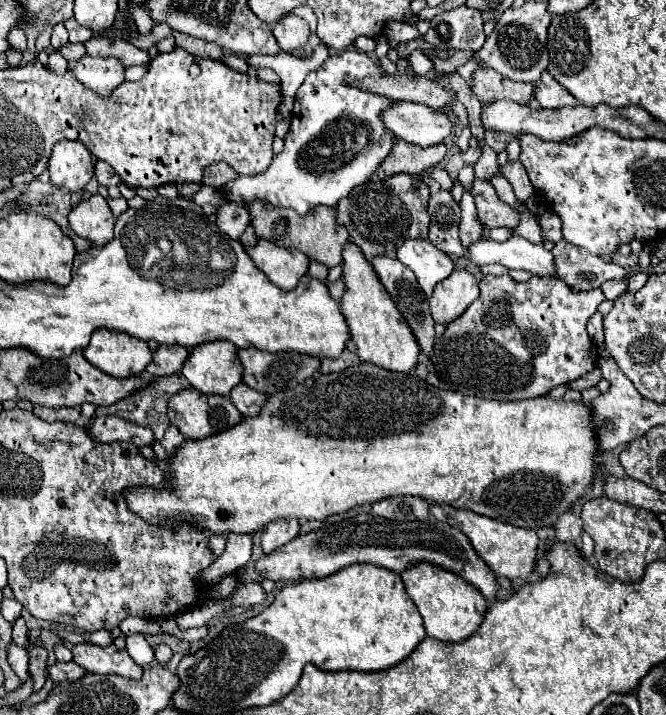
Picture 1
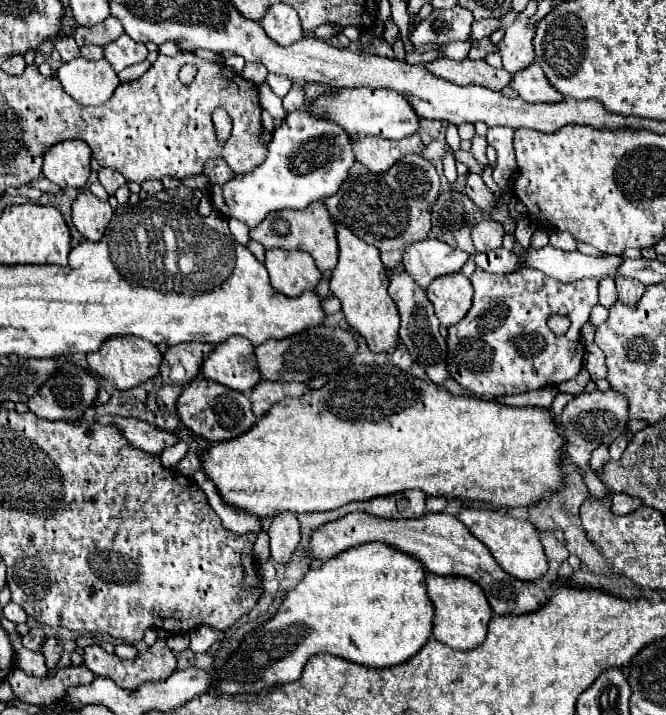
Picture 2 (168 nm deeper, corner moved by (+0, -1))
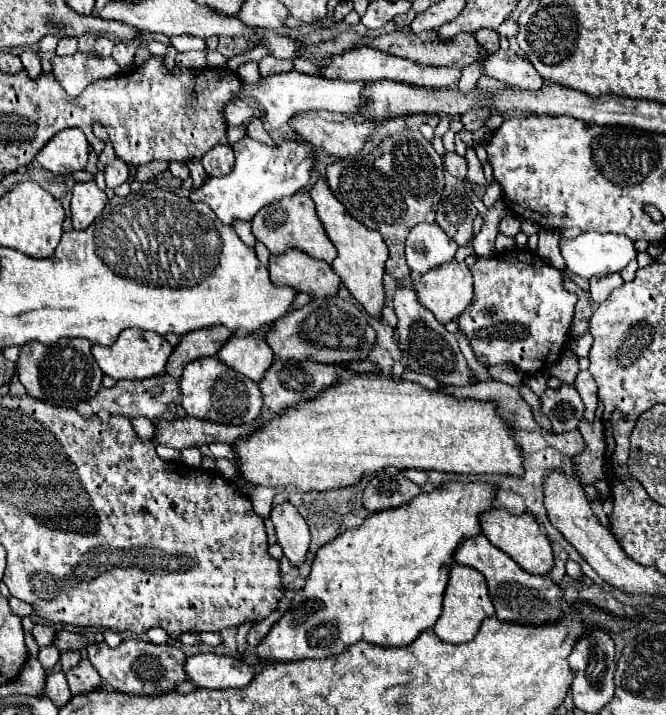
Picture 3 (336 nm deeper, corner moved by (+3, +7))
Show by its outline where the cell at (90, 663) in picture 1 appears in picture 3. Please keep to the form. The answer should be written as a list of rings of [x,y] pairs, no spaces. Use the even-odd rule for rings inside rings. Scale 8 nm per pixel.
[[[127,639],[121,641],[119,647],[111,649],[107,643],[91,643],[87,647],[89,651],[89,661],[93,667],[99,671],[103,683],[107,683],[113,691],[129,693],[129,695],[161,695],[161,693],[171,693],[181,681],[187,681],[185,673],[185,661],[187,655],[169,643],[151,643],[151,641],[141,641],[141,639]]]

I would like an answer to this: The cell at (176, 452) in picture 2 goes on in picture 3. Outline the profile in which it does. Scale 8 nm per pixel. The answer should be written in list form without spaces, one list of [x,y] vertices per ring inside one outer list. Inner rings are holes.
[[[191,447],[182,450],[182,461],[191,467],[200,467],[201,465],[201,453],[198,448]]]

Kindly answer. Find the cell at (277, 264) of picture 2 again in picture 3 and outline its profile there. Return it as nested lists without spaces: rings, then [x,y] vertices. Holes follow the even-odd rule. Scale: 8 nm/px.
[[[299,249],[271,255],[269,275],[273,285],[289,285],[311,297],[335,297],[341,287],[341,279],[329,263],[313,259]]]

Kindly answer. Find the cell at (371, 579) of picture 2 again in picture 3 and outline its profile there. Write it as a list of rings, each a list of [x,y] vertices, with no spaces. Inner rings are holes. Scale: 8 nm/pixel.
[[[447,481],[431,493],[407,501],[405,505],[377,511],[363,525],[347,529],[333,543],[323,545],[311,565],[311,573],[301,591],[295,593],[291,609],[269,631],[257,653],[273,661],[297,661],[305,657],[333,657],[359,641],[381,647],[403,647],[433,627],[441,615],[441,601],[449,581],[453,555],[467,537],[481,533],[479,515],[493,507],[497,485],[493,483],[459,483]]]

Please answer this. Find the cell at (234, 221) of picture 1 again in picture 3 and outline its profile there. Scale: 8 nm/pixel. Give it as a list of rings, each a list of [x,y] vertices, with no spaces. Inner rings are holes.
[[[237,221],[237,223],[233,225],[233,229],[235,229],[235,233],[239,235],[239,239],[241,239],[245,245],[255,247],[255,237],[253,237],[253,233],[251,233],[251,225],[249,225],[249,223]]]

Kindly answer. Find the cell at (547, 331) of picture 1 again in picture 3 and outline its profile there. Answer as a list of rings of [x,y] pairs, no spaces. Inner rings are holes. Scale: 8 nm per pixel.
[[[529,249],[519,251],[507,251],[497,253],[491,257],[479,257],[477,263],[471,267],[473,273],[473,301],[471,305],[461,313],[459,327],[467,333],[471,339],[471,347],[479,361],[483,365],[501,365],[511,363],[519,367],[525,373],[535,373],[543,367],[553,365],[559,361],[563,345],[567,343],[571,321],[573,321],[573,309],[577,303],[577,295],[569,293],[563,287],[563,275],[559,269],[547,265],[537,253]]]

